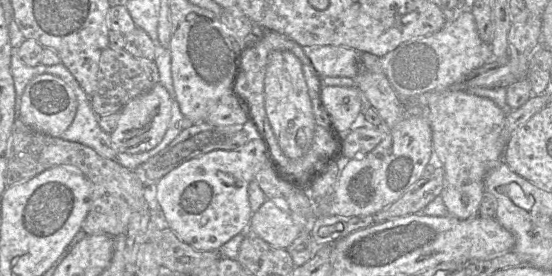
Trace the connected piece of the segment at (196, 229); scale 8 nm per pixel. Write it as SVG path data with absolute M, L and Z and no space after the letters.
M259 138L254 139L239 150L214 150L183 163L156 183L153 196L167 221L168 227L181 241L198 251L218 250L231 238L248 229L252 216L248 185L254 180L257 172L267 167L263 143Z

